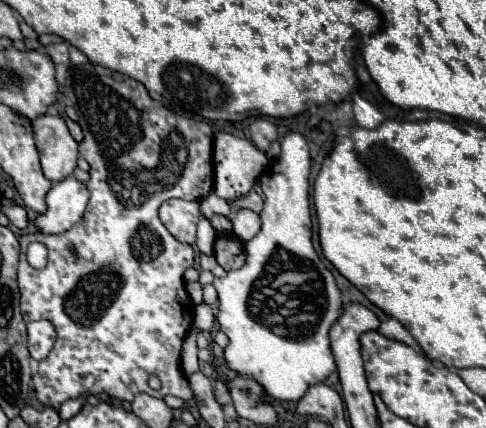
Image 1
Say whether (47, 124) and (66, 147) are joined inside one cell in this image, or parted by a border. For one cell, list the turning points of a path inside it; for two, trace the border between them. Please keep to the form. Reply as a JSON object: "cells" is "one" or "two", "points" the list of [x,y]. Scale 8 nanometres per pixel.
{"cells":"one","points":[[60,127]]}

